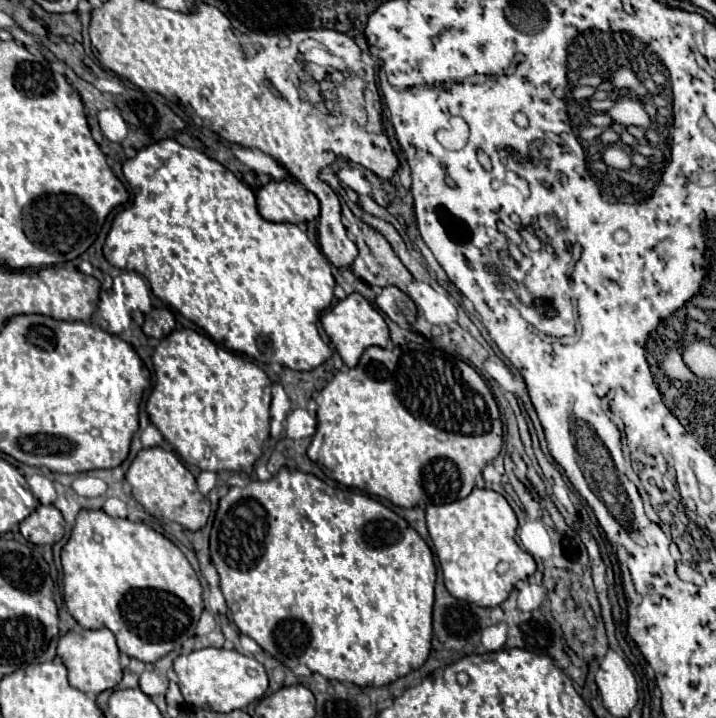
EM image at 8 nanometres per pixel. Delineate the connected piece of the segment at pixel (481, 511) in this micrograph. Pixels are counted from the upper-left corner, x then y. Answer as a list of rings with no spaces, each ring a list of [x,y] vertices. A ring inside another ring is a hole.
[[[474,489],[466,499],[448,505],[428,505],[426,523],[444,573],[446,589],[456,599],[478,607],[498,607],[508,599],[516,581],[526,579],[536,571],[532,555],[522,551],[516,543],[518,521],[514,511],[496,491]],[[500,561],[510,563],[506,575],[496,573]]]

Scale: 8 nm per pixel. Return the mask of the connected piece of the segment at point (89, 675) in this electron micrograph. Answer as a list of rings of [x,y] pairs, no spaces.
[[[106,627],[90,631],[68,631],[66,635],[60,637],[58,641],[58,657],[62,663],[68,667],[68,681],[72,687],[84,691],[84,693],[102,693],[106,689],[112,689],[120,683],[122,679],[122,665],[120,665],[120,651],[116,647],[116,639],[112,631]]]

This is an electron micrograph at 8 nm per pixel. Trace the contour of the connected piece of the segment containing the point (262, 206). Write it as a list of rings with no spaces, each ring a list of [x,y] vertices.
[[[294,179],[270,181],[256,193],[258,213],[274,223],[308,223],[320,215],[320,203]]]

